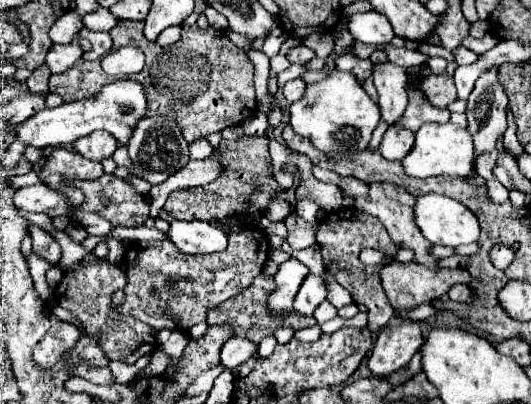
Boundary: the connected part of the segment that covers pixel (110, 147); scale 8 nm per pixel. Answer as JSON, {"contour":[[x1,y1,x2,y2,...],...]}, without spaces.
{"contour":[[97,132,97,134,87,134,85,138,77,138,77,142,73,142,71,148,87,160,103,160,115,152,117,142,113,140,111,134]]}

